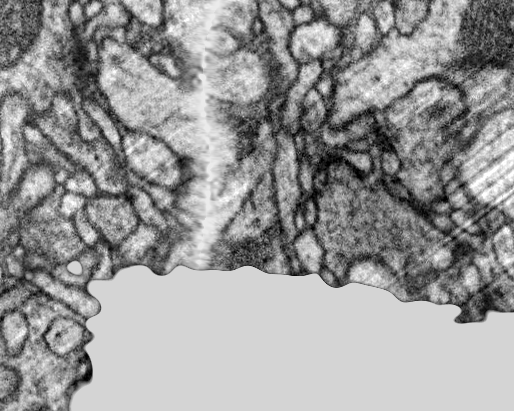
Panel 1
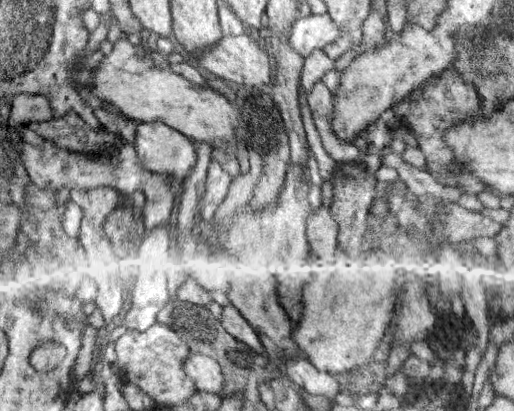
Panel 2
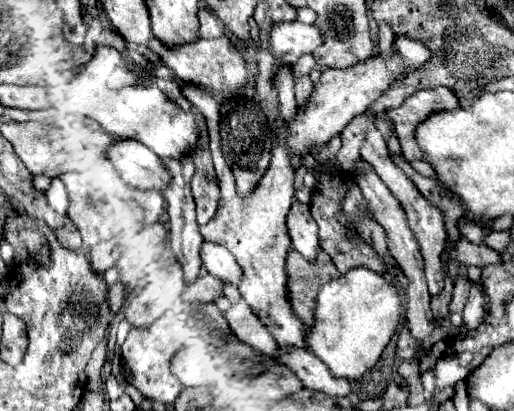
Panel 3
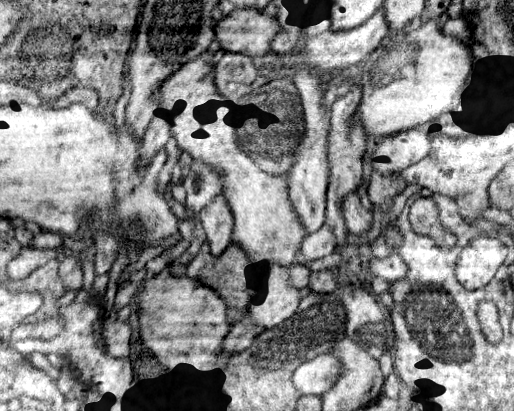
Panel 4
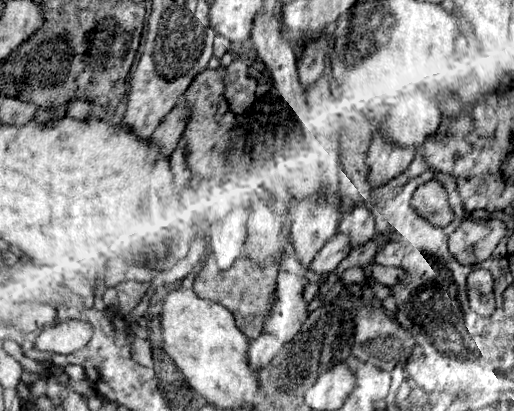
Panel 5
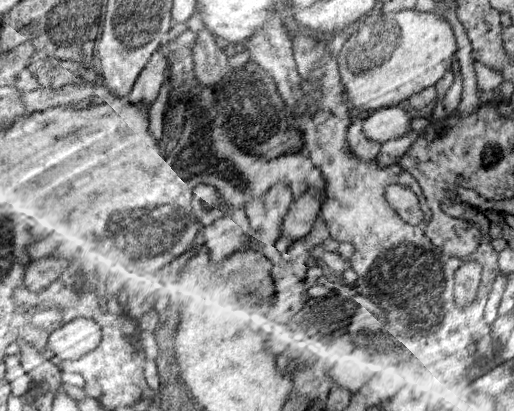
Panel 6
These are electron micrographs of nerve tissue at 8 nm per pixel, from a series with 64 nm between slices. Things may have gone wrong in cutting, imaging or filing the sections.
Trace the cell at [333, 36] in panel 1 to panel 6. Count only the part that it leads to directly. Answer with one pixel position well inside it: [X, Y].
[232, 8]

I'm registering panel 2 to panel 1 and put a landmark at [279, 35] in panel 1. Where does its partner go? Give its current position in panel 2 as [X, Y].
[286, 28]

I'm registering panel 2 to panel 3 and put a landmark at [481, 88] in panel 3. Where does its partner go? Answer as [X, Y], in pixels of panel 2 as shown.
[498, 89]

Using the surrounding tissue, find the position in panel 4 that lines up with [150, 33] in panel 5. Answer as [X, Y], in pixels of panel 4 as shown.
[142, 20]

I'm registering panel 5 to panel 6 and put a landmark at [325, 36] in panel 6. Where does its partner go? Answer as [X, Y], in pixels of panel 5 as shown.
[315, 26]

